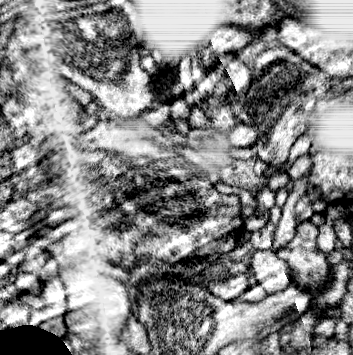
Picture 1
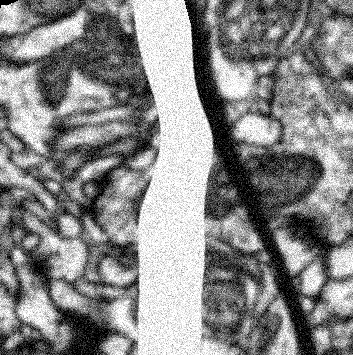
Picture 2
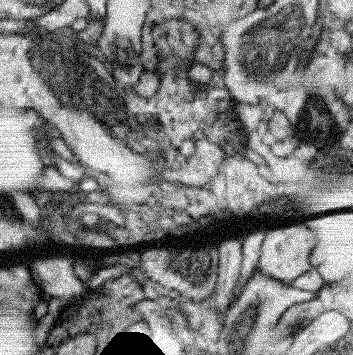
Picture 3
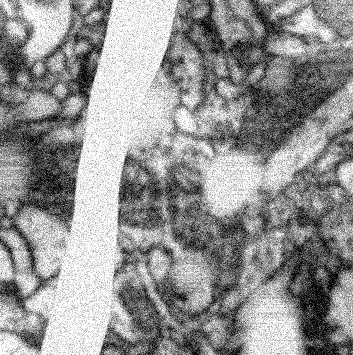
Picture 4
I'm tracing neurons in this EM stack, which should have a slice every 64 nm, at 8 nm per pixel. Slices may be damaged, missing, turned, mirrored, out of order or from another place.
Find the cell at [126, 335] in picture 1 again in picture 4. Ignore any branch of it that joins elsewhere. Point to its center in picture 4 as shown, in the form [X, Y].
[158, 264]

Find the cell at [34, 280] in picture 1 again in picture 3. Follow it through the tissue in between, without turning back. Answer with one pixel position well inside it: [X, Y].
[254, 318]

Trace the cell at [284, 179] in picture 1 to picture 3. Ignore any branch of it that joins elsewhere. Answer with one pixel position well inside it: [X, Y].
[72, 170]

